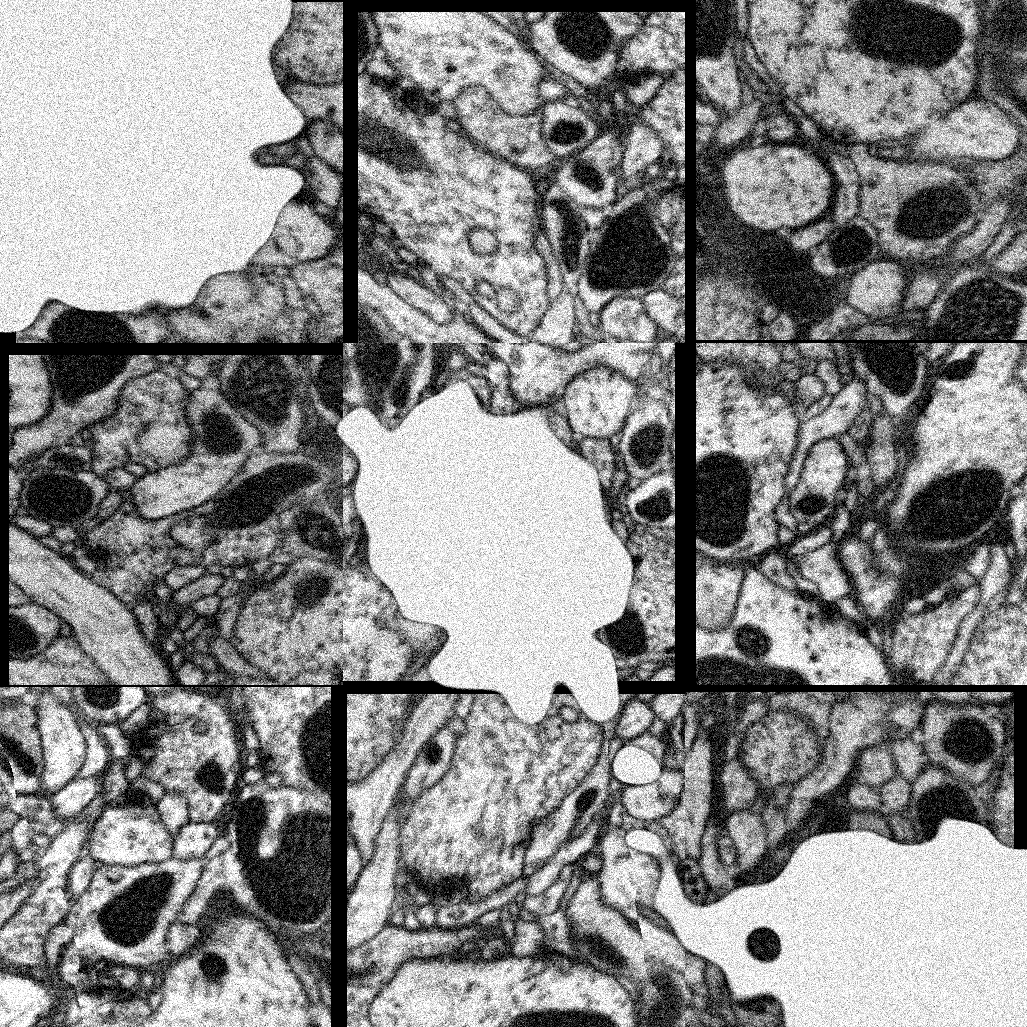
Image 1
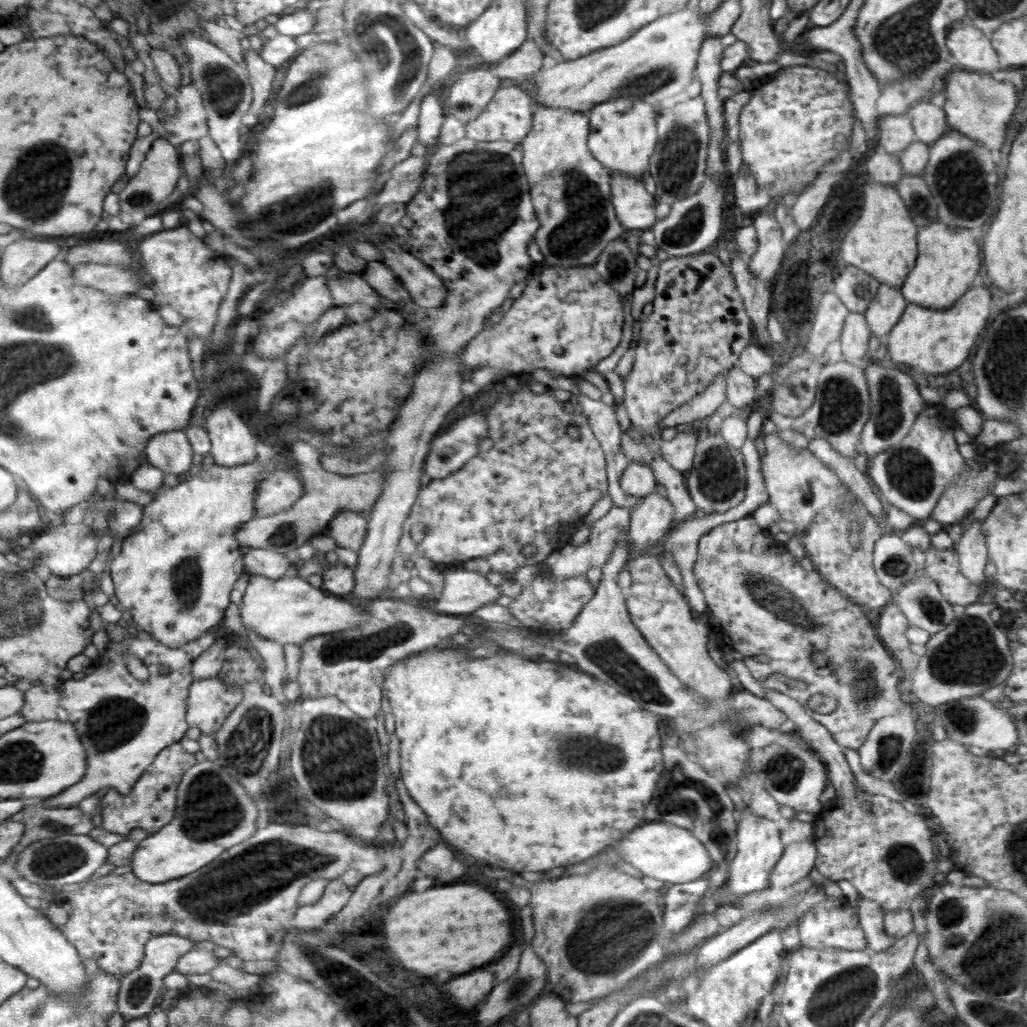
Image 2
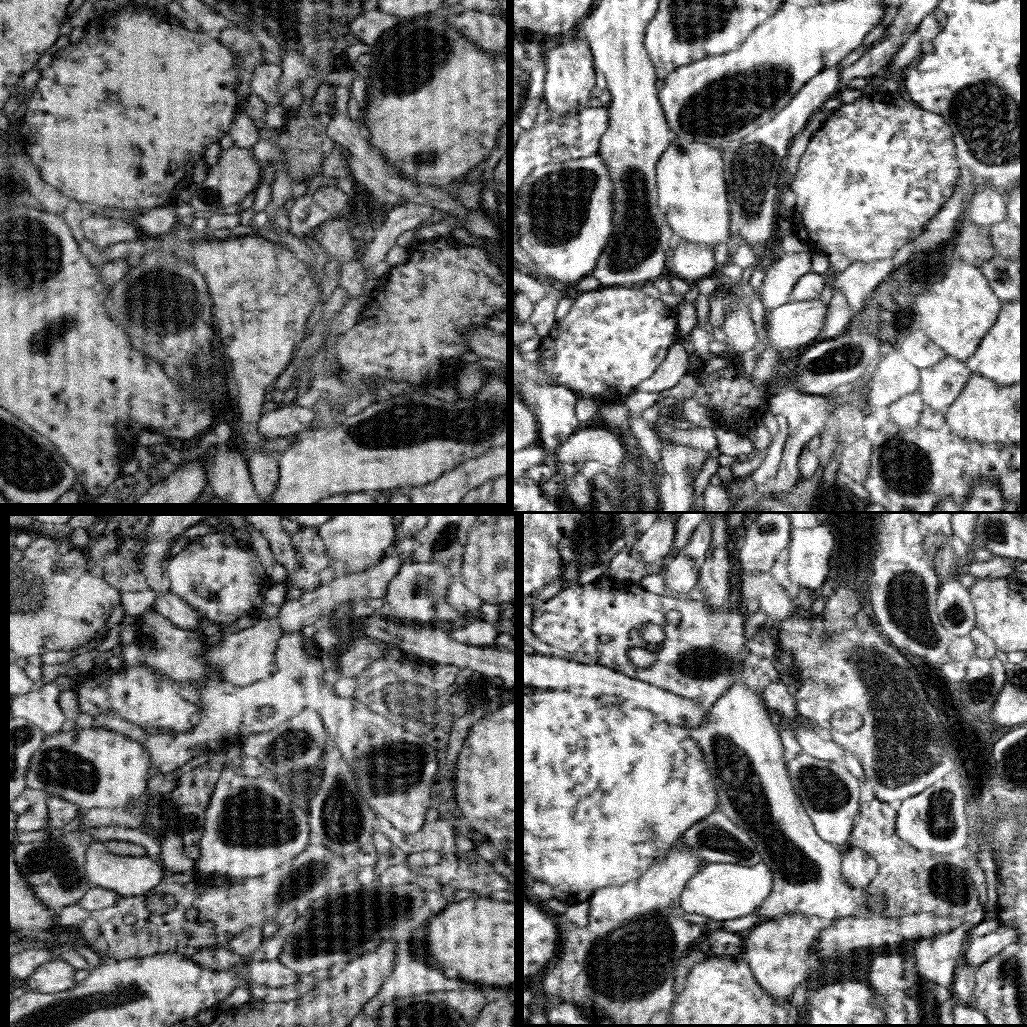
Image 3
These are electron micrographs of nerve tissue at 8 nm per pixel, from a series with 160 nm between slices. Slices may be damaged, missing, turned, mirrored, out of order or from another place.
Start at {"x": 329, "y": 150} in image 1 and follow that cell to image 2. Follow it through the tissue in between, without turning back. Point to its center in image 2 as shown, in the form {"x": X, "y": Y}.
{"x": 349, "y": 530}

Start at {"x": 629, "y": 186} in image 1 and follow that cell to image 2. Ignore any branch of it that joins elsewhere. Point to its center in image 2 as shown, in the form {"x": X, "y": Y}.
{"x": 972, "y": 548}

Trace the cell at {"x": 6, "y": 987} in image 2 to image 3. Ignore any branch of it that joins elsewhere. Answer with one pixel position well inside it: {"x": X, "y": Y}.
{"x": 57, "y": 977}

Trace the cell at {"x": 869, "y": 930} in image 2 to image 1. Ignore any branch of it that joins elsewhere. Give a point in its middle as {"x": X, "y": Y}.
{"x": 173, "y": 810}

